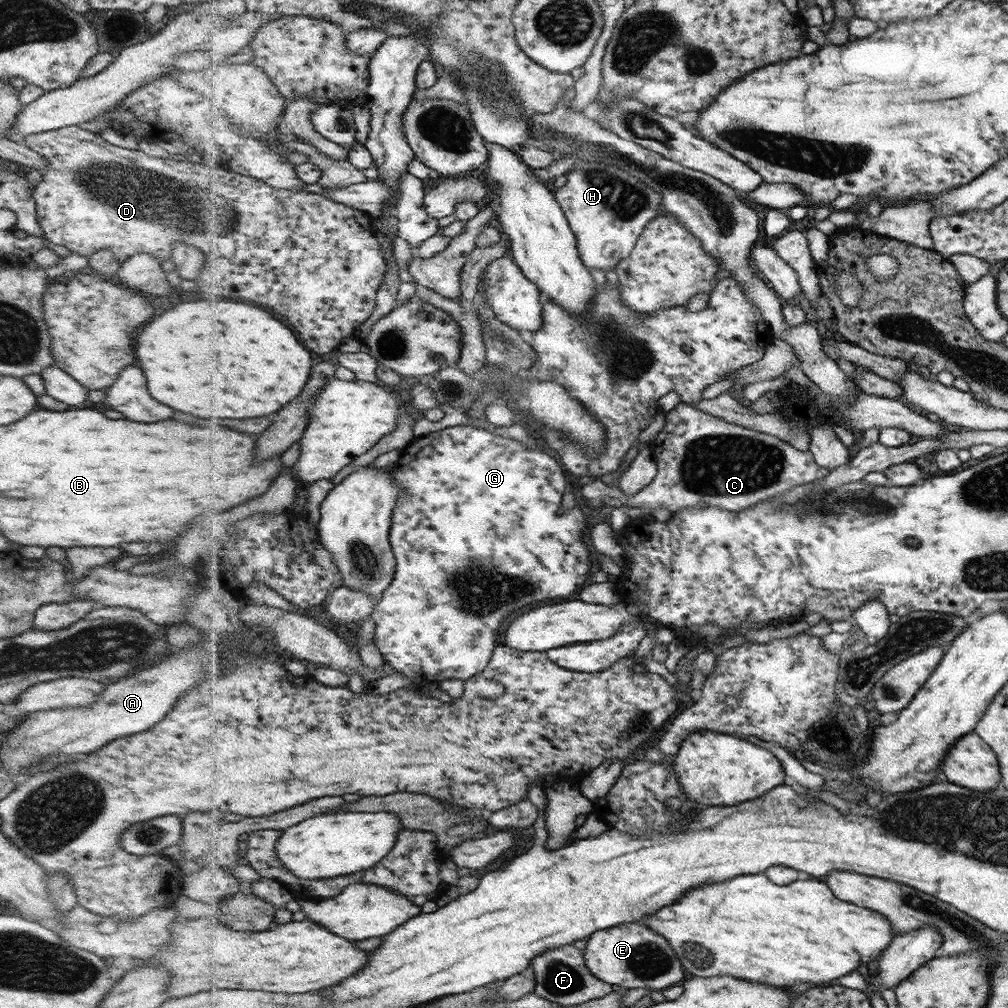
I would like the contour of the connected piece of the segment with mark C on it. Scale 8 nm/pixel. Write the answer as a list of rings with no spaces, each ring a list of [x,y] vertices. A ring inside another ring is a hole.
[[[680,402],[665,416],[666,424],[663,429],[656,439],[648,444],[652,458],[657,464],[657,475],[653,481],[634,496],[626,496],[618,485],[607,485],[599,479],[592,481],[582,487],[582,498],[588,502],[588,506],[592,506],[597,511],[604,507],[618,509],[628,506],[642,508],[649,512],[655,508],[664,508],[674,513],[674,511],[684,511],[689,508],[706,507],[740,512],[761,500],[783,495],[795,486],[815,483],[830,472],[830,468],[820,465],[810,451],[800,451],[795,445],[780,440],[777,436],[744,428],[742,424],[732,424],[731,421],[712,416],[711,413],[696,409],[690,404]]]

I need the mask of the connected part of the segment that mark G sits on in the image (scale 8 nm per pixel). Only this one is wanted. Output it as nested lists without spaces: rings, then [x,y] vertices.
[[[458,425],[415,438],[403,452],[394,467],[395,480],[398,480],[407,491],[401,496],[399,507],[396,507],[395,522],[391,532],[391,541],[398,559],[399,570],[392,587],[380,599],[376,612],[372,614],[372,619],[376,619],[376,625],[378,625],[376,640],[383,662],[388,664],[389,668],[394,668],[396,672],[411,678],[421,676],[430,683],[441,683],[450,679],[466,681],[487,668],[492,650],[496,646],[500,622],[506,616],[536,602],[572,597],[572,594],[581,590],[582,586],[590,585],[592,558],[590,558],[588,546],[584,544],[584,532],[588,528],[588,522],[580,506],[558,514],[562,506],[564,486],[566,486],[564,472],[556,459],[542,449],[531,450],[519,441],[500,437],[486,429]]]

